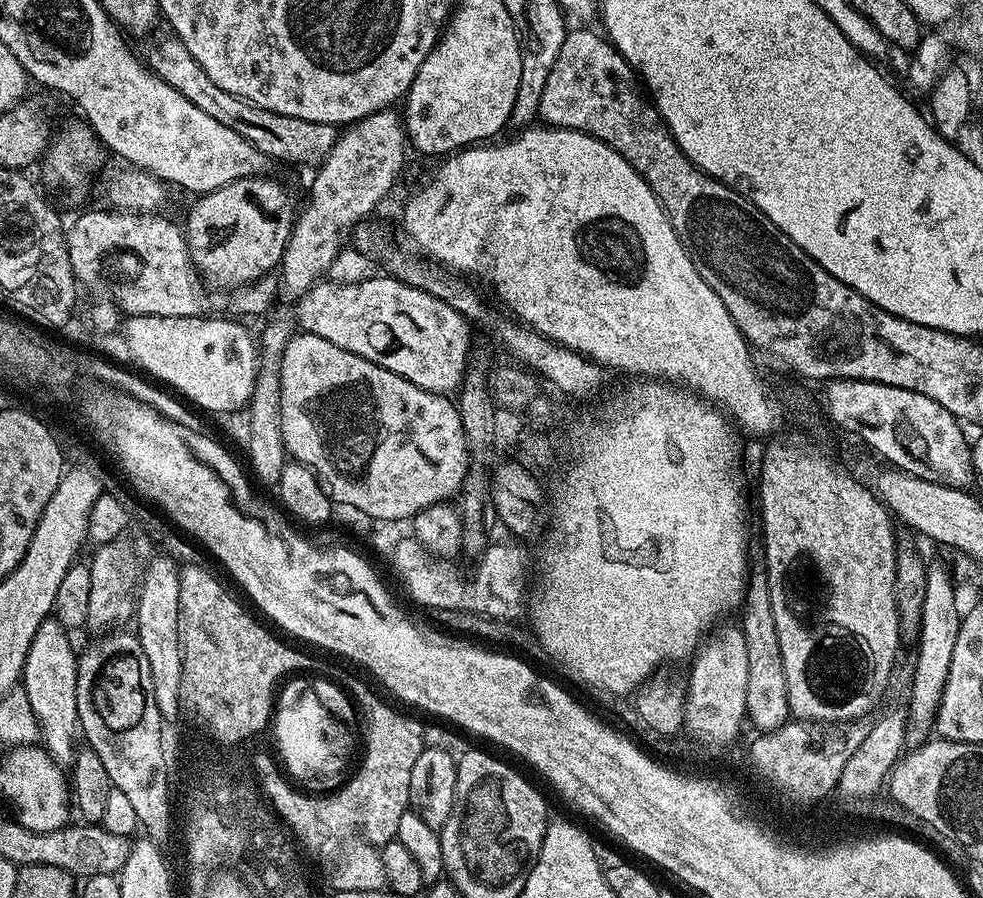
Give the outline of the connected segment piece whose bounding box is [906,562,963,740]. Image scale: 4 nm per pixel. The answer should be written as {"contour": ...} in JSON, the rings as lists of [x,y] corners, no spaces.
{"contour":[[[931,562],[926,569],[926,592],[923,610],[920,616],[918,636],[920,644],[910,682],[910,702],[906,707],[908,735],[911,739],[925,739],[935,725],[937,708],[945,692],[946,678],[949,677],[950,661],[954,654],[954,645],[961,628],[962,608],[958,606],[956,590],[947,566],[942,562]]]}

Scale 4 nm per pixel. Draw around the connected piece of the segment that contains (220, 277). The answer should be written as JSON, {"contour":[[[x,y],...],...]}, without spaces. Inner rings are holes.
{"contour":[[[268,177],[236,179],[195,199],[183,233],[192,264],[209,285],[240,287],[279,267],[295,223],[296,206],[287,188]]]}

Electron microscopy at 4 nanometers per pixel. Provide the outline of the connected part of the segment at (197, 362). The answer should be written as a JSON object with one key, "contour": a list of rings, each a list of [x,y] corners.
{"contour":[[[142,315],[125,319],[124,340],[134,365],[153,381],[168,387],[191,405],[219,414],[241,410],[250,401],[258,374],[259,347],[241,321],[224,316]]]}

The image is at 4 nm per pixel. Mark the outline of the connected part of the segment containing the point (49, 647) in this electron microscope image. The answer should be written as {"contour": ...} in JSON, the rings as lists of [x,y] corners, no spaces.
{"contour":[[[45,618],[38,626],[30,642],[24,659],[22,687],[28,699],[31,719],[36,719],[40,727],[42,747],[54,763],[68,766],[78,752],[78,704],[76,702],[76,661],[77,649],[72,649],[69,629],[64,628],[54,618]]]}

